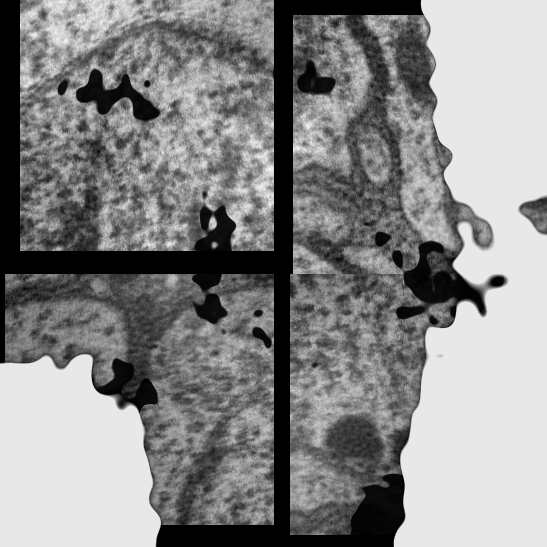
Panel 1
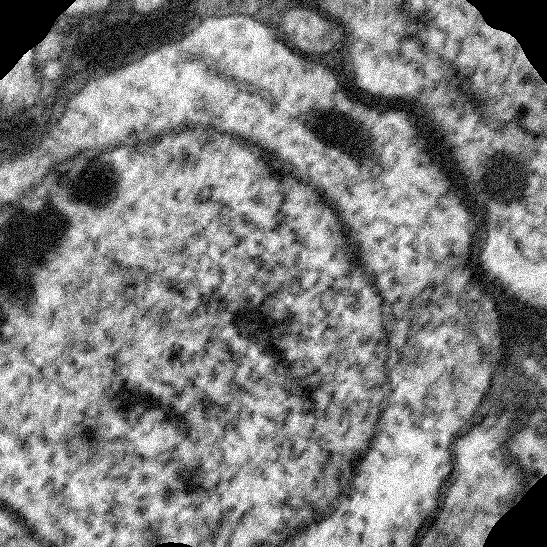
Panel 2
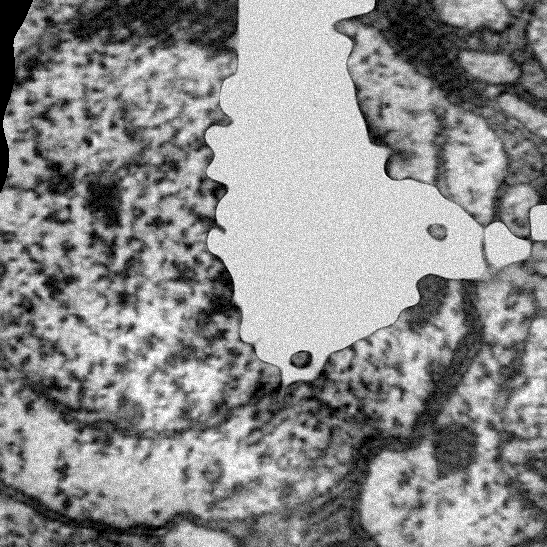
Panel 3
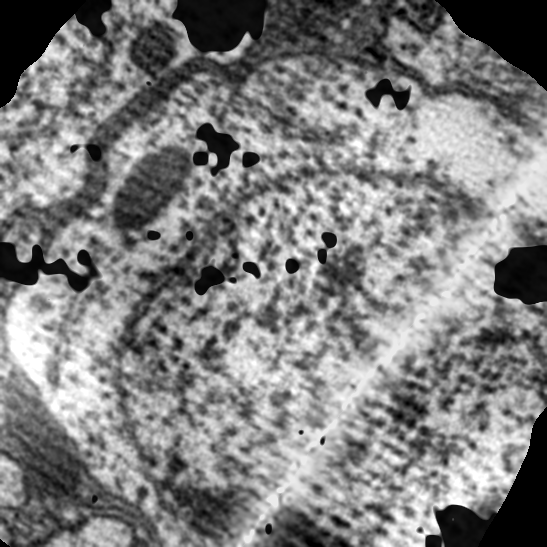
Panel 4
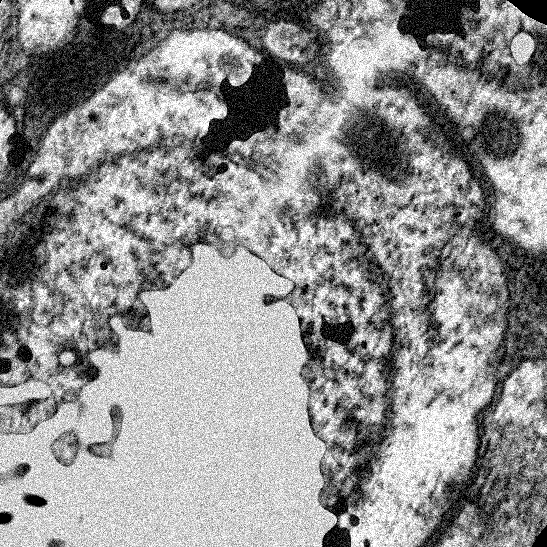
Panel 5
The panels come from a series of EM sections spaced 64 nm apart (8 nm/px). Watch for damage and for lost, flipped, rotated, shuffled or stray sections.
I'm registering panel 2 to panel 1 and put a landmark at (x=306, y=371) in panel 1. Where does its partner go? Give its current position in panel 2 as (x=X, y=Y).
(x=190, y=200)

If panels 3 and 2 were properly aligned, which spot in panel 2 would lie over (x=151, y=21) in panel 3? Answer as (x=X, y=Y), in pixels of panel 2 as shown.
(x=2, y=289)

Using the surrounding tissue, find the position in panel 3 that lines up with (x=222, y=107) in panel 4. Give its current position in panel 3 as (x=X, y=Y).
(x=380, y=403)

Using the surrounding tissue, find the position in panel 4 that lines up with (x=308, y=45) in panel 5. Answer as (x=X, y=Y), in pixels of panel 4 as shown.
(x=26, y=224)

